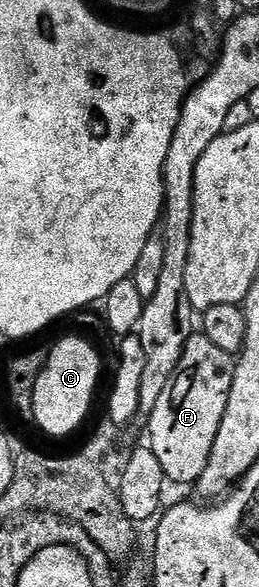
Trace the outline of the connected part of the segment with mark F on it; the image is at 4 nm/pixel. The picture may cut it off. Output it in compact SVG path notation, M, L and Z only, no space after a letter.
M192 333L187 339L173 376L169 376L165 392L161 392L161 400L157 400L157 408L149 415L149 447L160 461L168 483L180 482L190 487L205 472L209 452L213 452L213 440L217 440L217 428L225 416L232 369L232 359L203 333Z

